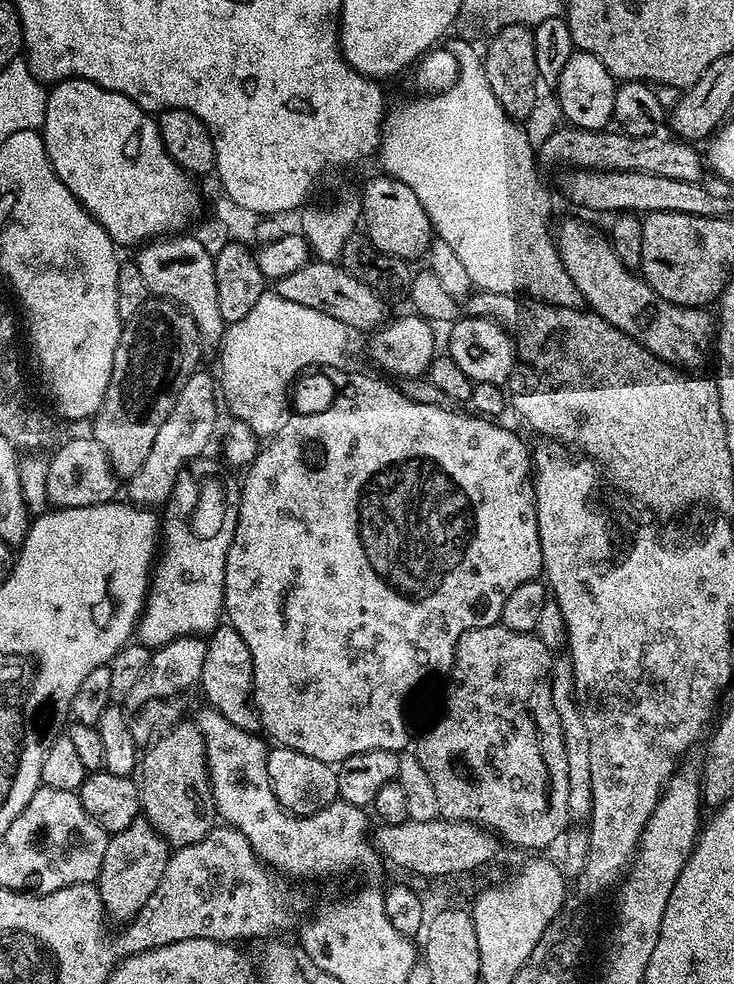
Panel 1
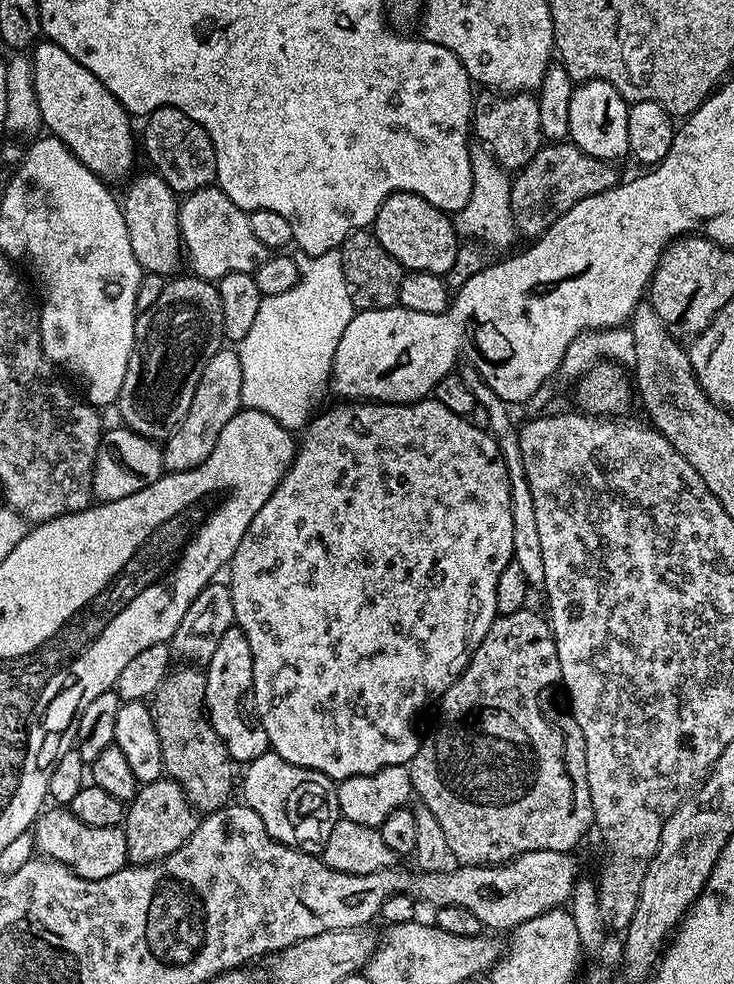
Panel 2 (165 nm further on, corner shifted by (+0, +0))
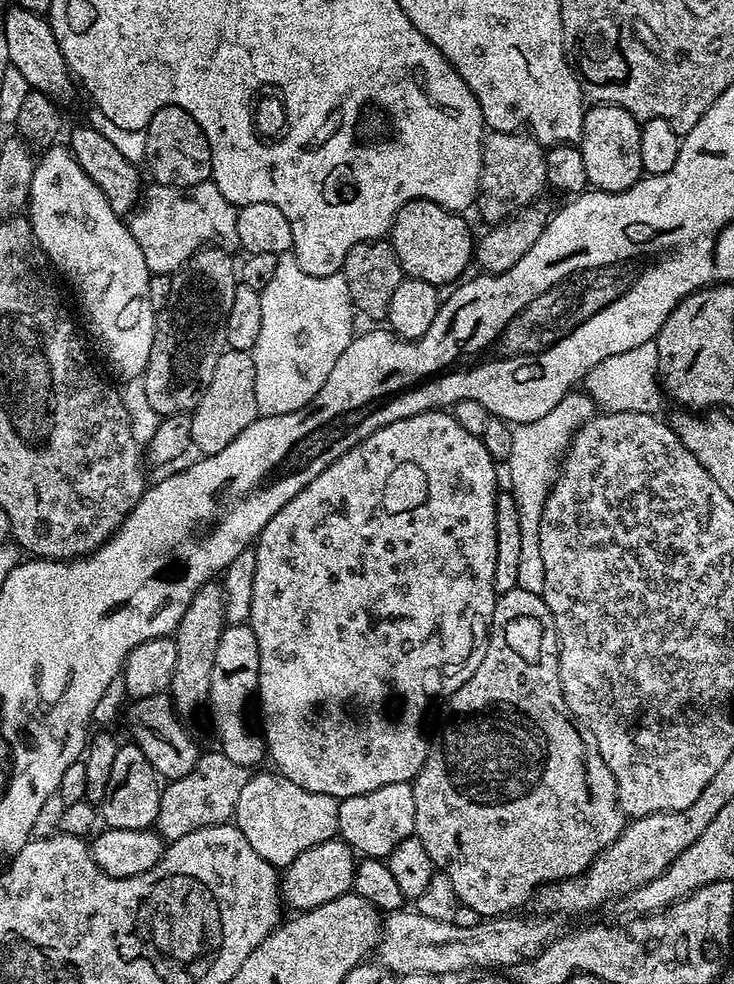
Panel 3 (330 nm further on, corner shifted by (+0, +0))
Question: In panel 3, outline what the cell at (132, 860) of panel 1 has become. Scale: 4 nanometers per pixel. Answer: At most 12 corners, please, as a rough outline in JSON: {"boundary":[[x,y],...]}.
{"boundary":[[205,751],[163,785],[155,831],[171,842],[236,815],[249,768]]}

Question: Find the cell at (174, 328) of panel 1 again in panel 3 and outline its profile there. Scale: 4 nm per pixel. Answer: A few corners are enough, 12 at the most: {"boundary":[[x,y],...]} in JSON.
{"boundary":[[201,248],[172,276],[143,374],[157,417],[198,406],[228,348],[238,268]]}

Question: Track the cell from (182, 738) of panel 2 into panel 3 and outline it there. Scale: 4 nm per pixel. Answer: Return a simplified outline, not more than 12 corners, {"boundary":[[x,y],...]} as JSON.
{"boundary":[[203,584],[174,633],[178,662],[170,695],[181,717],[204,704],[224,585]]}

